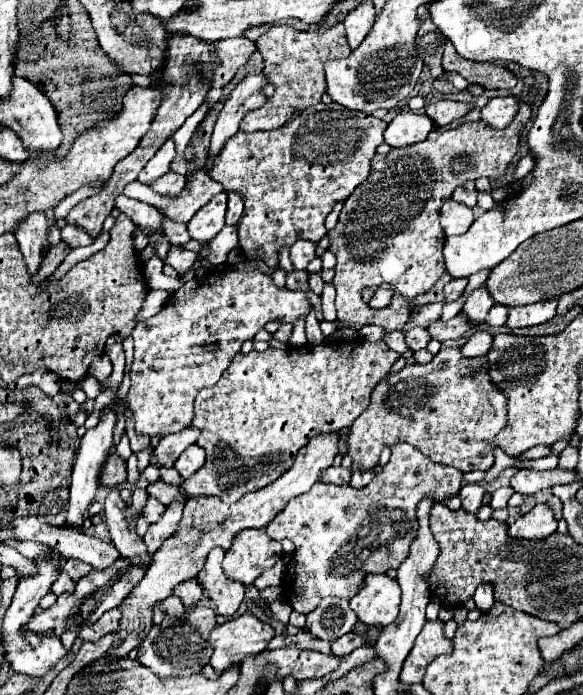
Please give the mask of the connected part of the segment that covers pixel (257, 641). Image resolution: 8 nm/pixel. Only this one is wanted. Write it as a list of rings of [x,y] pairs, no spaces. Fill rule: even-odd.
[[[245,612],[211,632],[209,642],[215,648],[211,666],[217,672],[223,672],[229,666],[239,664],[243,658],[267,650],[267,644],[273,636],[275,630],[269,624],[261,622],[251,612]]]

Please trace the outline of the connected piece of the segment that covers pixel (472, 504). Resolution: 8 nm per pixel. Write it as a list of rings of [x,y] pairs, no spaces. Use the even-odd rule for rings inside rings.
[[[463,486],[461,492],[461,502],[463,502],[463,508],[469,510],[471,514],[475,514],[481,506],[483,506],[483,496],[485,496],[485,488],[475,488],[475,486]]]

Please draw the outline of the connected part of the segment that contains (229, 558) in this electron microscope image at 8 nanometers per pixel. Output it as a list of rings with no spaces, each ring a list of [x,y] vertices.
[[[263,528],[243,530],[233,538],[233,546],[225,554],[223,570],[231,580],[249,586],[257,576],[275,566],[281,556],[281,544],[271,540]]]

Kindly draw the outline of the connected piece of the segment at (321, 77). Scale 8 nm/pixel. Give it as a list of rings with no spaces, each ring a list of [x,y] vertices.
[[[335,24],[333,28],[321,32],[297,32],[291,26],[271,26],[259,40],[257,48],[263,54],[265,60],[265,76],[271,84],[275,84],[275,96],[267,98],[267,102],[259,108],[247,114],[241,122],[241,130],[255,132],[255,130],[271,130],[281,128],[285,122],[289,122],[297,112],[315,106],[321,102],[321,96],[327,90],[325,82],[325,62],[335,58],[347,58],[351,52],[347,40],[345,40],[345,28],[343,24]]]

